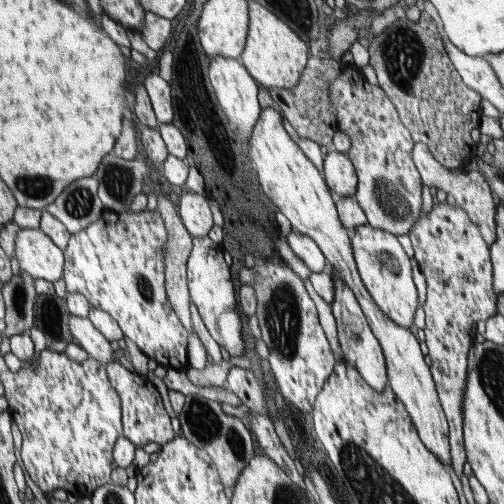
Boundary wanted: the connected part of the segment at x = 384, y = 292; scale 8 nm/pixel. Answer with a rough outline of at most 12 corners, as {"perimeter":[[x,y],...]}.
{"perimeter":[[351,232],[359,278],[375,306],[413,328],[415,262],[399,236]]}

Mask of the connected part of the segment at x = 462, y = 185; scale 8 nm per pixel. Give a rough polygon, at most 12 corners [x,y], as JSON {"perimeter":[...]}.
{"perimeter":[[415,144],[423,184],[455,198],[483,244],[495,242],[491,188],[479,170],[453,172]]}

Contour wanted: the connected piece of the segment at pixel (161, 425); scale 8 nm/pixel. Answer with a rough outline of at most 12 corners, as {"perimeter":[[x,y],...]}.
{"perimeter":[[103,364],[119,394],[123,438],[173,440],[171,418],[147,378]]}

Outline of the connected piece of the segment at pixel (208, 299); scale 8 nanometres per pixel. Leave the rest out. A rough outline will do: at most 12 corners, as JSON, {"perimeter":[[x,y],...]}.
{"perimeter":[[191,238],[187,288],[231,360],[243,358],[241,320],[221,246]]}

